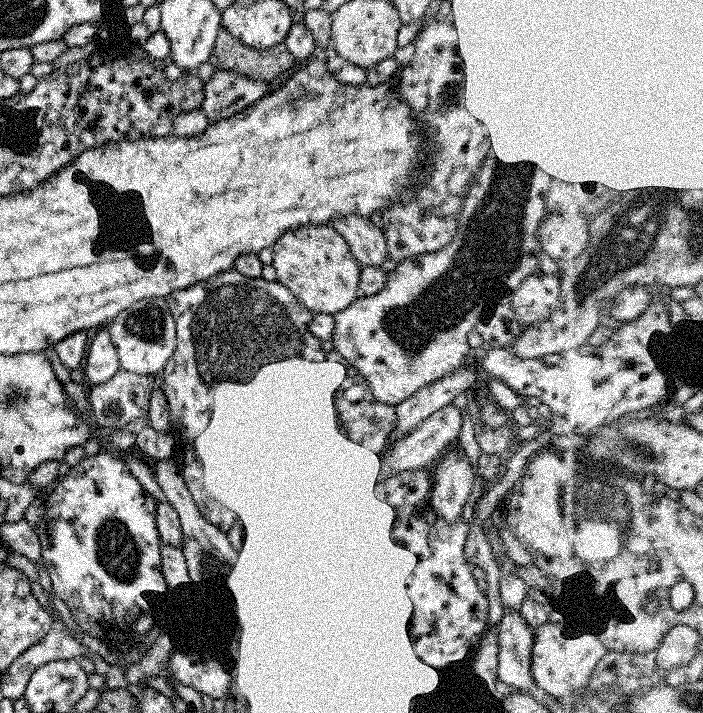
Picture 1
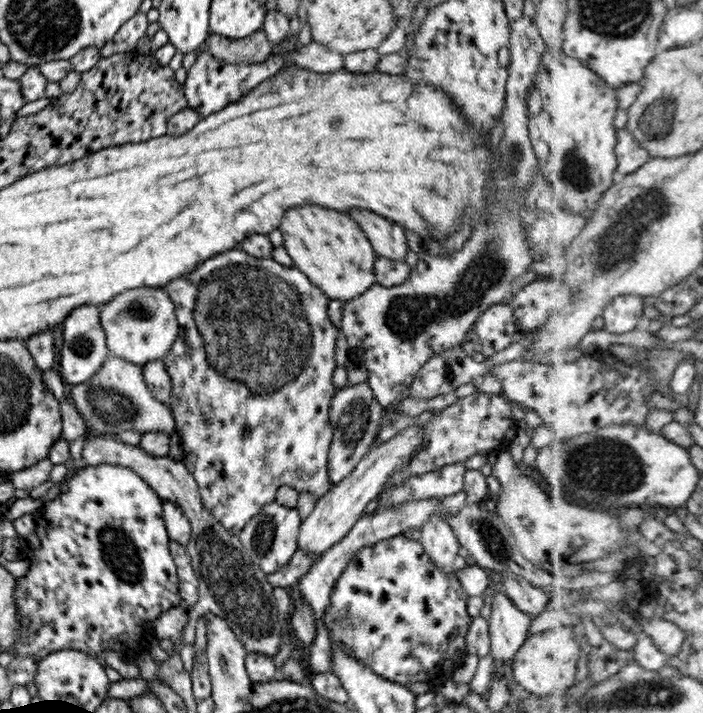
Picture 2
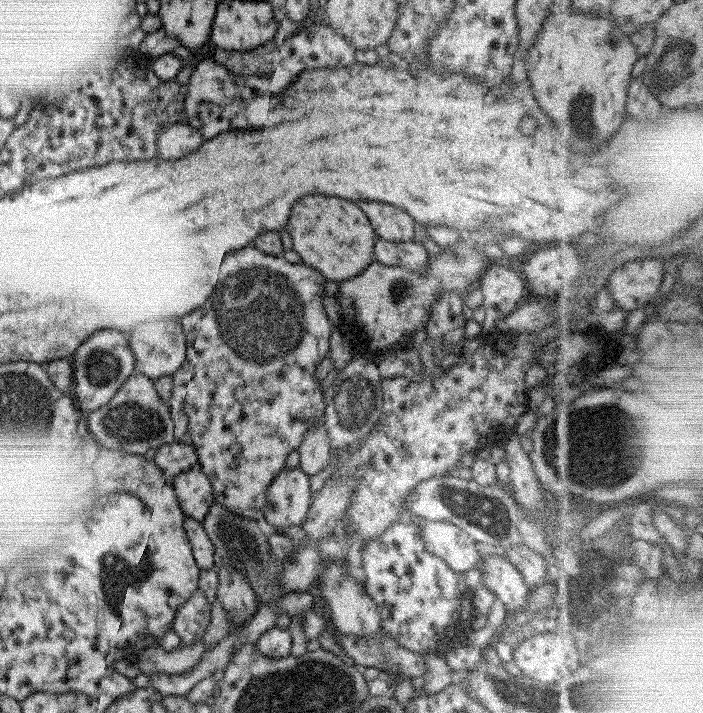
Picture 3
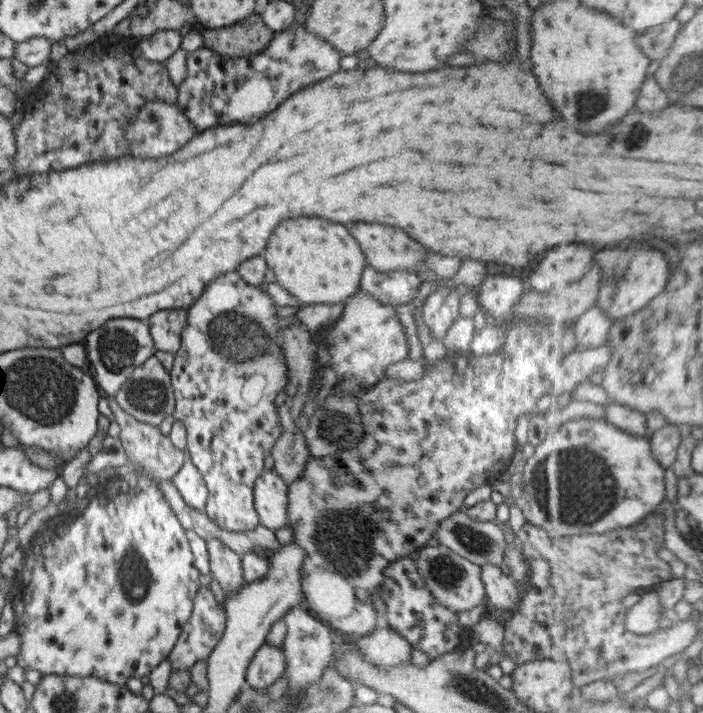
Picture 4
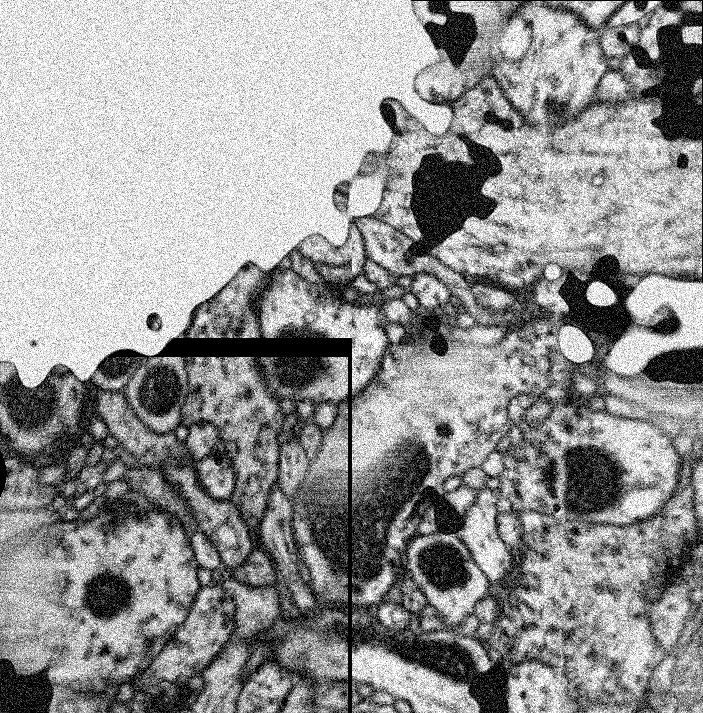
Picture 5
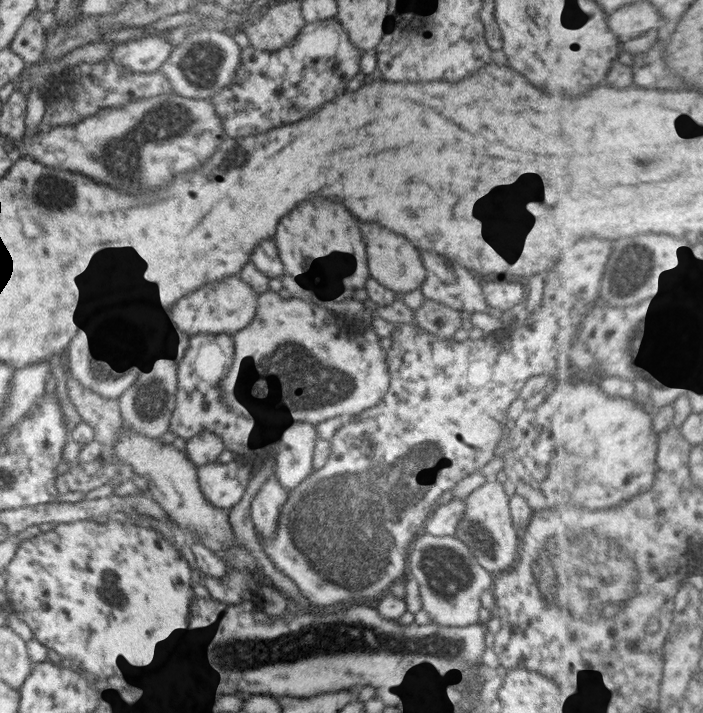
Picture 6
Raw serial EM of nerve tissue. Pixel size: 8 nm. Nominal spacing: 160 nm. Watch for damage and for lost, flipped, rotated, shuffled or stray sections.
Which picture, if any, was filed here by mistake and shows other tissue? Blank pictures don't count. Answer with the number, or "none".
none

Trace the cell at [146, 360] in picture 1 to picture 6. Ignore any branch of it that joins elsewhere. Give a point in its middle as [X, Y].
[224, 306]

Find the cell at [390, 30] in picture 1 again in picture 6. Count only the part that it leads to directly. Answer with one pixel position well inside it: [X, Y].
[362, 7]

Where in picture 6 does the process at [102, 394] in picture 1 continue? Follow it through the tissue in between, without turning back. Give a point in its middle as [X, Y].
[146, 406]

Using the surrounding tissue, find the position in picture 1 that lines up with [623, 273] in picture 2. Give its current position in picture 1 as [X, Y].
[645, 260]

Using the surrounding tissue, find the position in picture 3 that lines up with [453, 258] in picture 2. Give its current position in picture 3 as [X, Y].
[452, 227]

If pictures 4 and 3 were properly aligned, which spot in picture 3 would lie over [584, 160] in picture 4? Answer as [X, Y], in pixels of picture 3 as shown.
[579, 156]

